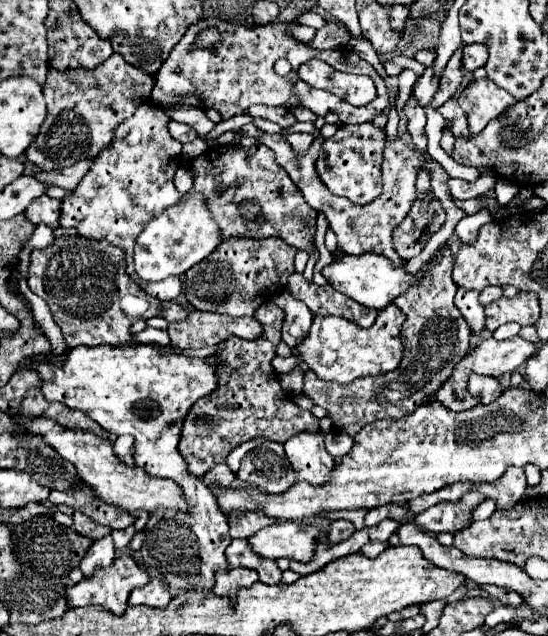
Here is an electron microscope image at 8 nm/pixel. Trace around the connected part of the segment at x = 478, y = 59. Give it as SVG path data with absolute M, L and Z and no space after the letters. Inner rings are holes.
M466 45L464 47L464 57L462 57L462 65L466 71L474 71L478 67L484 67L488 59L488 51L482 45Z

